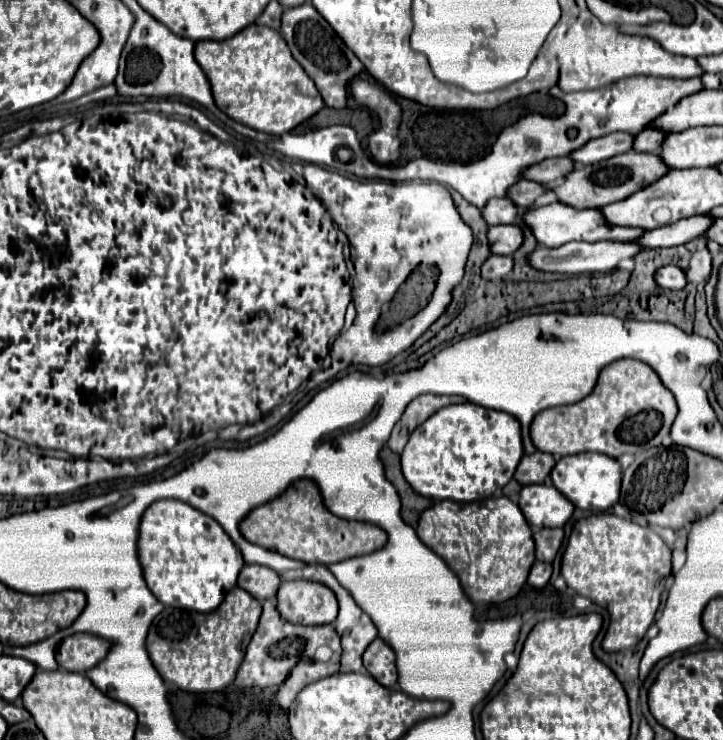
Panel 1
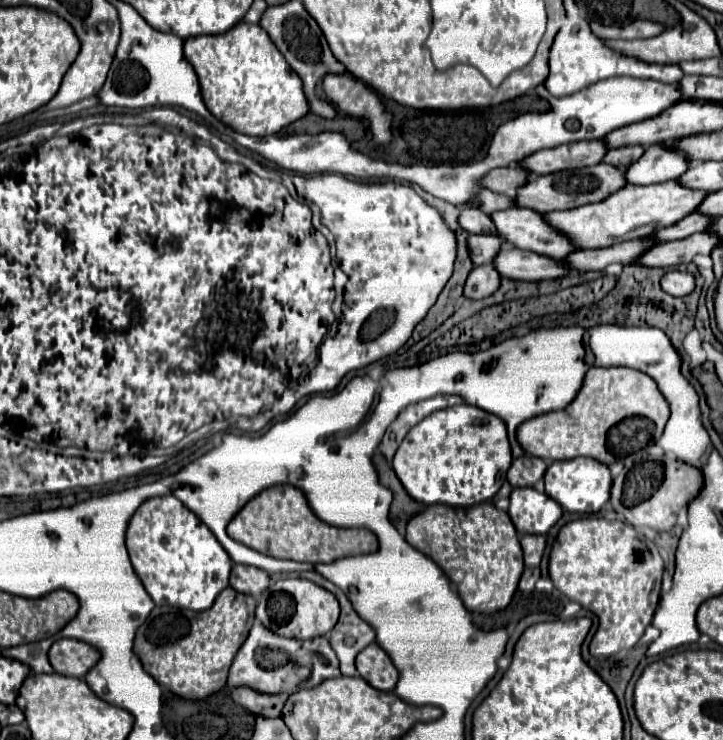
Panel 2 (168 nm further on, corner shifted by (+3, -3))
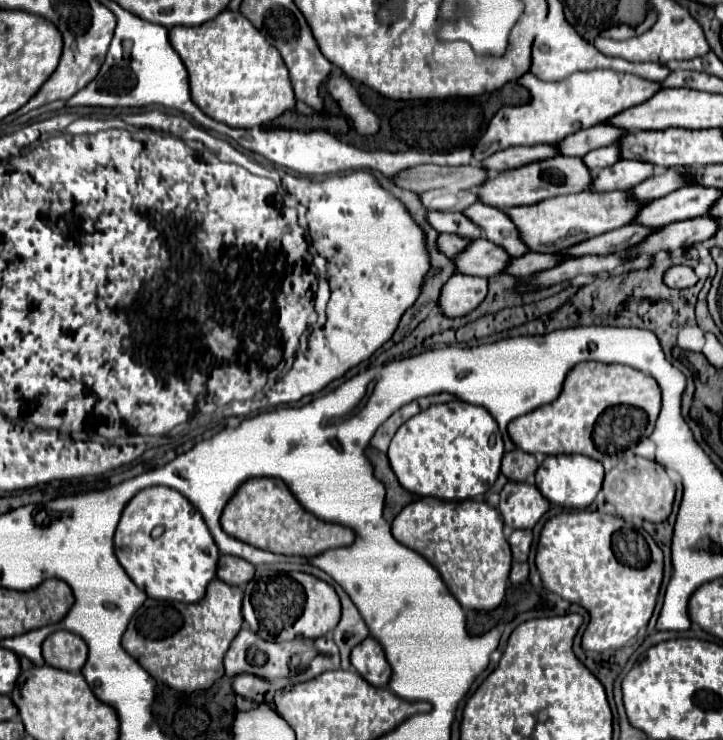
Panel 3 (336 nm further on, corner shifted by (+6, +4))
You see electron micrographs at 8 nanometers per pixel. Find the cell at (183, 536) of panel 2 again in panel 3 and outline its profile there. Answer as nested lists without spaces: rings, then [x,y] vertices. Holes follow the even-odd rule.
[[[167,486],[145,488],[125,506],[115,532],[115,554],[129,578],[157,600],[195,602],[215,578],[219,548],[191,502]],[[161,526],[163,529],[158,529]]]

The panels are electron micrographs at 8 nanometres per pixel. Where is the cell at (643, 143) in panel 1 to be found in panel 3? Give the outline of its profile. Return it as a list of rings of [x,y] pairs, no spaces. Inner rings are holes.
[[[611,144],[611,146],[603,146],[597,150],[591,150],[589,154],[583,156],[583,162],[587,164],[587,168],[591,172],[599,172],[615,162],[621,160],[621,152],[619,152],[619,144]]]

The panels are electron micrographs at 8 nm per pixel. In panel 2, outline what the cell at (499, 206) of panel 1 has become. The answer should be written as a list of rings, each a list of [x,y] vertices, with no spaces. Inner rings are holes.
[[[466,207],[458,215],[458,223],[468,233],[484,233],[484,235],[496,235],[494,223],[490,223],[490,217],[478,211],[476,207]]]

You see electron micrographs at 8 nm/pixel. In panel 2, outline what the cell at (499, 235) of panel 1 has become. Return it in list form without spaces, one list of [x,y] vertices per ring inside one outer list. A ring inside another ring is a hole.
[[[470,235],[468,237],[468,251],[474,265],[488,265],[494,261],[502,239],[498,235]]]

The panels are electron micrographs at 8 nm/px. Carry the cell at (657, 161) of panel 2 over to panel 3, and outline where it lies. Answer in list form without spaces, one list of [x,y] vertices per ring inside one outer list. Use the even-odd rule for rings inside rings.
[[[619,160],[611,168],[603,168],[593,184],[591,190],[595,192],[609,192],[609,190],[631,190],[635,184],[653,176],[655,166],[643,160]]]

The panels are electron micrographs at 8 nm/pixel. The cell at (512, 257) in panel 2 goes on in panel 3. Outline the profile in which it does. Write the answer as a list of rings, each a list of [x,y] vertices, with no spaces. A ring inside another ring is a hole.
[[[481,236],[479,240],[473,240],[455,258],[457,272],[483,276],[483,278],[501,274],[509,262],[511,262],[511,256],[507,256],[507,252],[503,252],[503,248],[499,248],[497,244],[491,244],[491,240],[487,240],[485,236]]]

